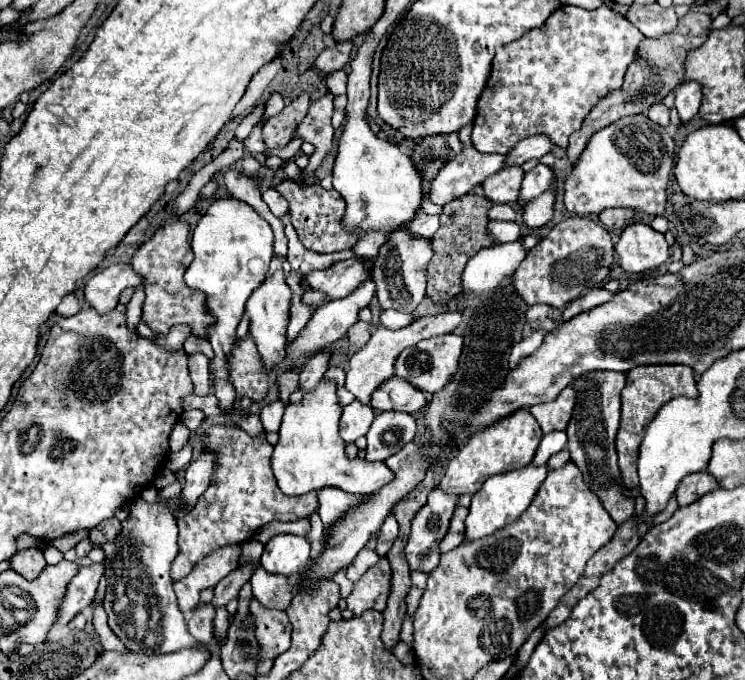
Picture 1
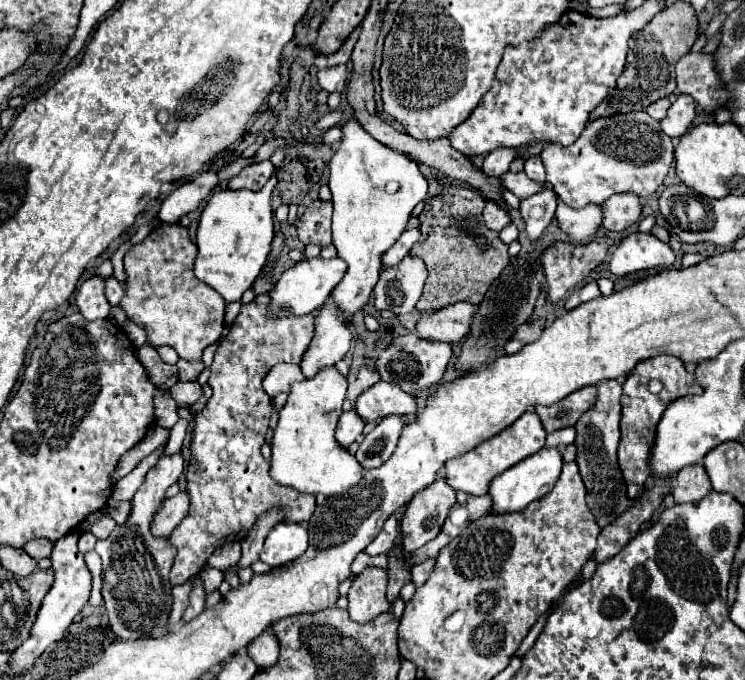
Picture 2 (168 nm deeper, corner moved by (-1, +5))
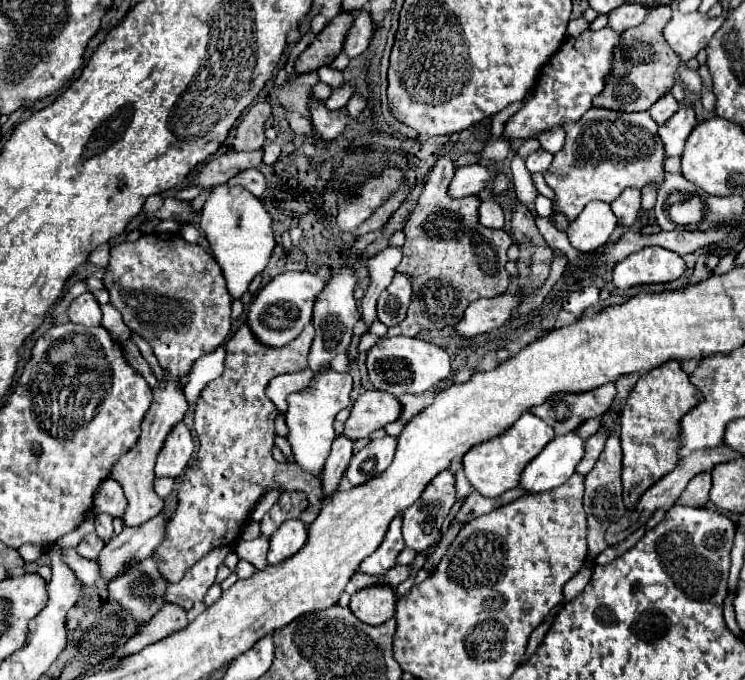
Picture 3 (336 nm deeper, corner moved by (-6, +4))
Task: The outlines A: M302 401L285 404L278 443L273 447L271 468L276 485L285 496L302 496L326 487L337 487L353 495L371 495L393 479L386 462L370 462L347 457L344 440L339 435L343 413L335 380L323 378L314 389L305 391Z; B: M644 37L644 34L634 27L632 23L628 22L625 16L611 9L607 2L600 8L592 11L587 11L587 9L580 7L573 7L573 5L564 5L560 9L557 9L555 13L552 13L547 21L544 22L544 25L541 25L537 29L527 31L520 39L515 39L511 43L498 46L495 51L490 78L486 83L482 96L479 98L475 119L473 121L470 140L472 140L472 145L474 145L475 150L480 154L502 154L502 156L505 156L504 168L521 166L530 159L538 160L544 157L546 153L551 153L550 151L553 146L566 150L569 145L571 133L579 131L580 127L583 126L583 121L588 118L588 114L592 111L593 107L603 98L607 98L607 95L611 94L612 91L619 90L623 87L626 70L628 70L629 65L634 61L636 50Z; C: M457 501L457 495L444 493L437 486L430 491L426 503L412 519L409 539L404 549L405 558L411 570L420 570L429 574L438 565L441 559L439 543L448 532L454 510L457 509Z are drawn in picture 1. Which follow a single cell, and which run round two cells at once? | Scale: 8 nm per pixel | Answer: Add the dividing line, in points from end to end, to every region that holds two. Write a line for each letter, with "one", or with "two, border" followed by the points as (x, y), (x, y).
A: one
B: two, border (553, 145), (545, 135), (536, 134), (520, 140), (505, 156)
C: one

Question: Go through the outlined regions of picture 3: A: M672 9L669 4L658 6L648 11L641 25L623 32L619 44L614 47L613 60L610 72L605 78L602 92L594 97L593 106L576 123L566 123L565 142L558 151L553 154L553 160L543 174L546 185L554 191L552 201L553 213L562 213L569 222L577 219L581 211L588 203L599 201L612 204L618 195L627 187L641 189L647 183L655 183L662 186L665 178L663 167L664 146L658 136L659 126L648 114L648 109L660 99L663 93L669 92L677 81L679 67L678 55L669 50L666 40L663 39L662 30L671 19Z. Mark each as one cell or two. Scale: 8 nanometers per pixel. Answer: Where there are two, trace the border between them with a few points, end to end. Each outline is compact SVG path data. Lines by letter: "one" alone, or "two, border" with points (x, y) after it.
A: two, border (593, 106), (602, 106), (621, 111), (644, 110), (646, 112)

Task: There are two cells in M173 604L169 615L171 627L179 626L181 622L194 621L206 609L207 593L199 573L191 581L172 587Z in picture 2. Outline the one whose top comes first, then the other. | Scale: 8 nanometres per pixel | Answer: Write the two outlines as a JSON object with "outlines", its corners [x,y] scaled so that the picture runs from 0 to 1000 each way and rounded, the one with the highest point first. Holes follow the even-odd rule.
{"outlines":[[[[267,843],[262,844],[260,850],[256,851],[256,857],[259,868],[255,874],[254,891],[248,896],[244,907],[244,915],[247,916],[260,913],[277,896],[275,884],[278,882],[279,874],[275,872],[272,854]]],[[[256,854],[231,863],[232,888],[230,904],[227,904],[230,922],[243,918],[248,896],[254,891],[254,879],[258,868]]]]}

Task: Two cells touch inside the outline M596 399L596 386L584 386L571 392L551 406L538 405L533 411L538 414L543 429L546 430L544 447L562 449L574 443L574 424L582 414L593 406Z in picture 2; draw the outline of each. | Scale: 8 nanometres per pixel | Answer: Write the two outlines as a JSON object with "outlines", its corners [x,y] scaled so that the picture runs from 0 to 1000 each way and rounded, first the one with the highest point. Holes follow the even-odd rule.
{"outlines":[[[[784,568],[766,576],[740,597],[722,596],[715,604],[722,609],[733,637],[770,628],[781,609],[796,597],[800,587],[800,568]]],[[[770,628],[745,632],[741,637],[733,637],[733,647],[730,657],[754,660],[770,651],[773,644],[773,632]]]]}

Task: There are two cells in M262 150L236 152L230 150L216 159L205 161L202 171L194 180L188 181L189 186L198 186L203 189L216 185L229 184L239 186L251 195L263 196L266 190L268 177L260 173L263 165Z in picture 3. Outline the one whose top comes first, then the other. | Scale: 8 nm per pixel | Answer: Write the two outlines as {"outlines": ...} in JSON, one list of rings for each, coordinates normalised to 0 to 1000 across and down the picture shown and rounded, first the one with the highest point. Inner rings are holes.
{"outlines":[[[[309,221],[290,234],[275,237],[271,251],[263,257],[260,265],[252,266],[251,272],[277,278],[278,275],[305,271],[307,263],[322,251],[352,246],[352,232],[352,221],[333,224]]],[[[349,247],[322,251],[322,254],[310,260],[305,271],[307,271],[307,274],[325,275],[326,278],[336,281],[337,287],[353,288],[354,279],[357,279],[360,260],[357,254],[356,257],[352,257],[352,254],[349,254],[350,251],[352,249]]]]}

